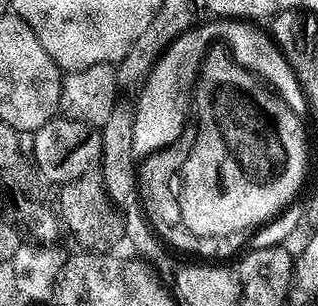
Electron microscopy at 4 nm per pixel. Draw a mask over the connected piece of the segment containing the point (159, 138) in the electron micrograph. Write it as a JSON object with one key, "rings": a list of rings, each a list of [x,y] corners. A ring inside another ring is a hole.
{"rings":[[[215,18],[211,21],[213,22],[193,26],[171,42],[155,63],[154,69],[144,79],[141,86],[143,90],[135,102],[133,150],[137,154],[160,150],[181,135],[189,116],[195,80],[211,46],[222,40],[231,47],[235,61],[241,63],[243,58],[251,58],[251,34],[259,34],[259,38],[269,35],[262,25],[248,19]],[[239,50],[243,50],[243,54],[239,54]]]}

